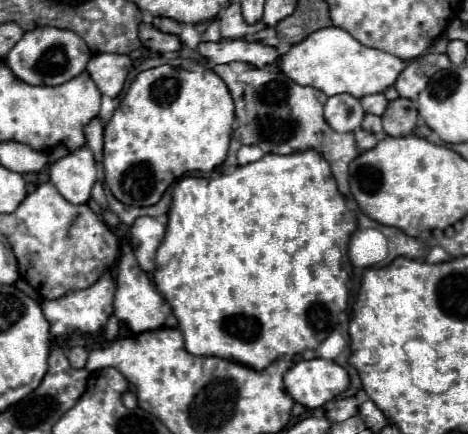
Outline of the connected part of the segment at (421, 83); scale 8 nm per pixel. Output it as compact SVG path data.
M425 53L419 55L415 59L411 59L407 63L407 67L399 73L397 81L395 81L395 89L399 91L401 97L407 99L417 99L417 95L427 87L429 79L441 71L441 69L449 69L451 61L447 55L439 55L439 53Z

